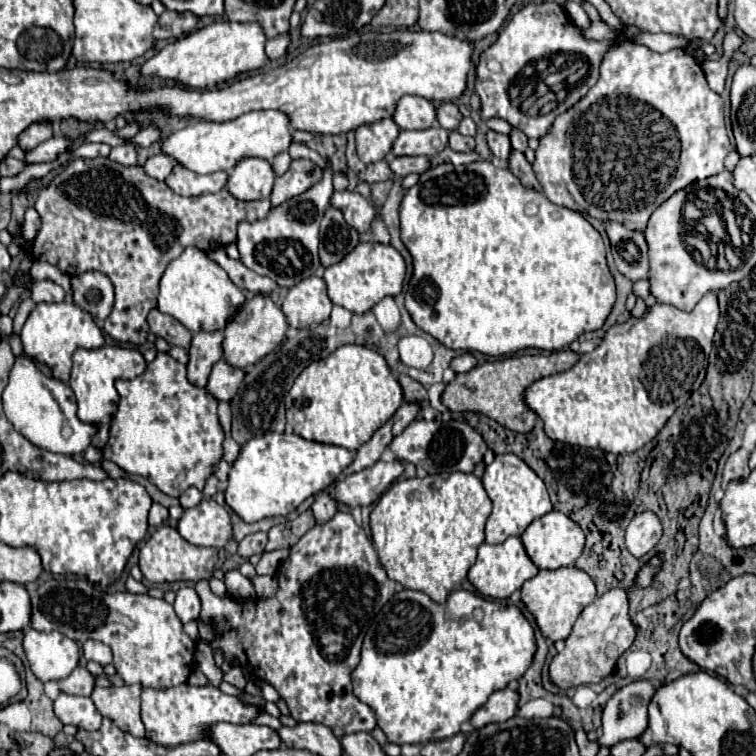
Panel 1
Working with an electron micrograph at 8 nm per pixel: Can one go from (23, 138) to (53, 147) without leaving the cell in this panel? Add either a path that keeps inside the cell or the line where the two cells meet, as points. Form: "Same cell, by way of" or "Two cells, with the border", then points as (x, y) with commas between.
Two cells, with the border (25, 152), (51, 139), (56, 133)

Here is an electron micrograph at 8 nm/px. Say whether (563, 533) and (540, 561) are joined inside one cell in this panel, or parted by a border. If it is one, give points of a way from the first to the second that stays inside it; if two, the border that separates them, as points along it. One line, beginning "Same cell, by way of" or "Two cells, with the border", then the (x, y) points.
Same cell, by way of (548, 546)

